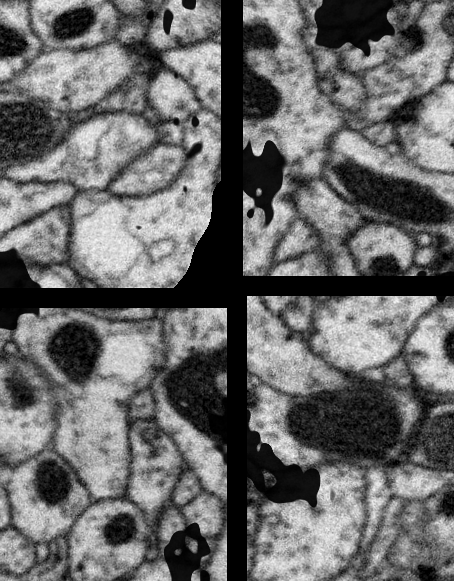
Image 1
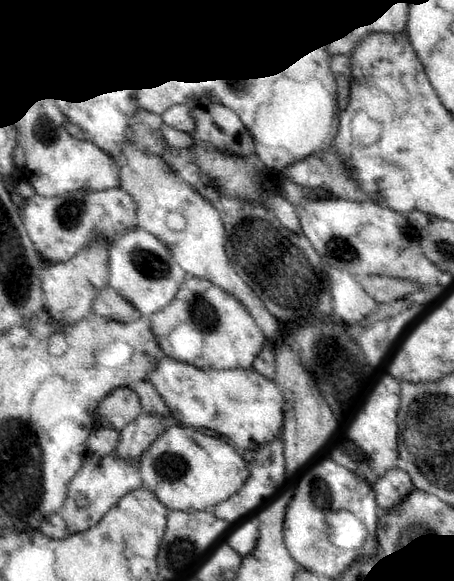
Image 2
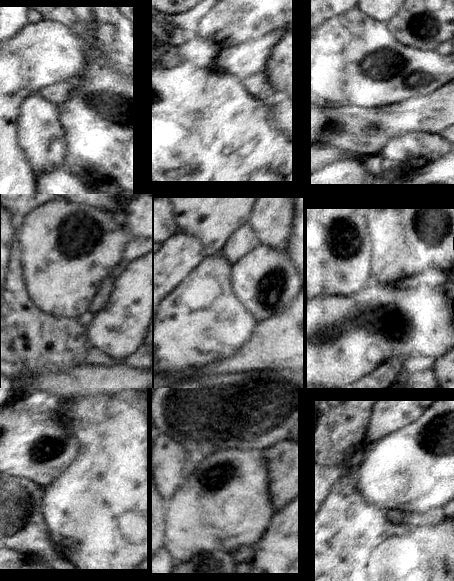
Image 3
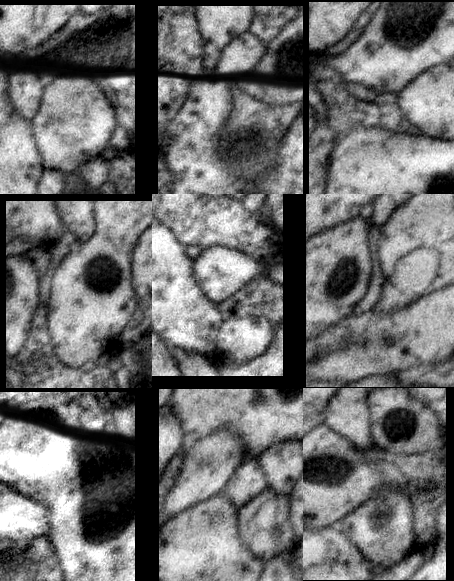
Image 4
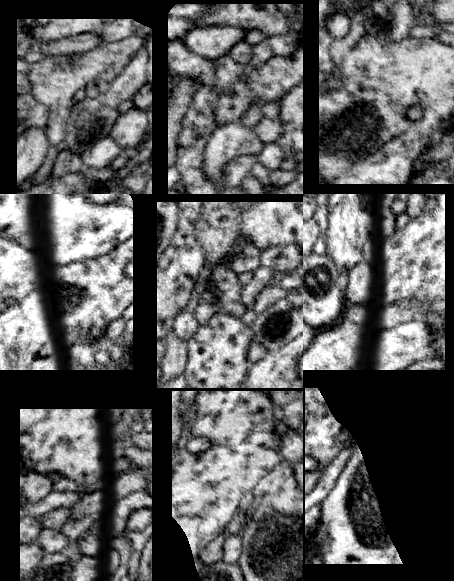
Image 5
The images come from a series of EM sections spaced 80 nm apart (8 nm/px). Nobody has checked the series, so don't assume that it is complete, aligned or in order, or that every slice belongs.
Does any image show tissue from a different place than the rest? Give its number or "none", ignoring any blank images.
5

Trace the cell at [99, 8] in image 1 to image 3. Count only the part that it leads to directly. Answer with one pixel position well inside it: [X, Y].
[263, 281]

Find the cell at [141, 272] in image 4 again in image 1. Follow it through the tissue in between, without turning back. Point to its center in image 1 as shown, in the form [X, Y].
[204, 515]

